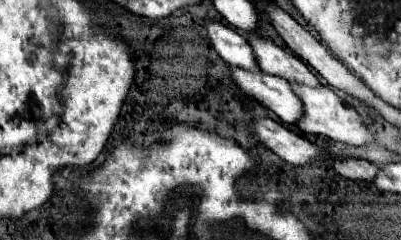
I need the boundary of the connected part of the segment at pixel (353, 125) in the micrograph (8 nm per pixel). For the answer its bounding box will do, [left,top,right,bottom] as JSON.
[291,85,375,147]

